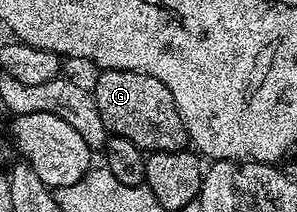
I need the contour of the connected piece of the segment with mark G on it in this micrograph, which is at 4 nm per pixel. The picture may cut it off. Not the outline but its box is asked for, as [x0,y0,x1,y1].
[94,70,189,152]

